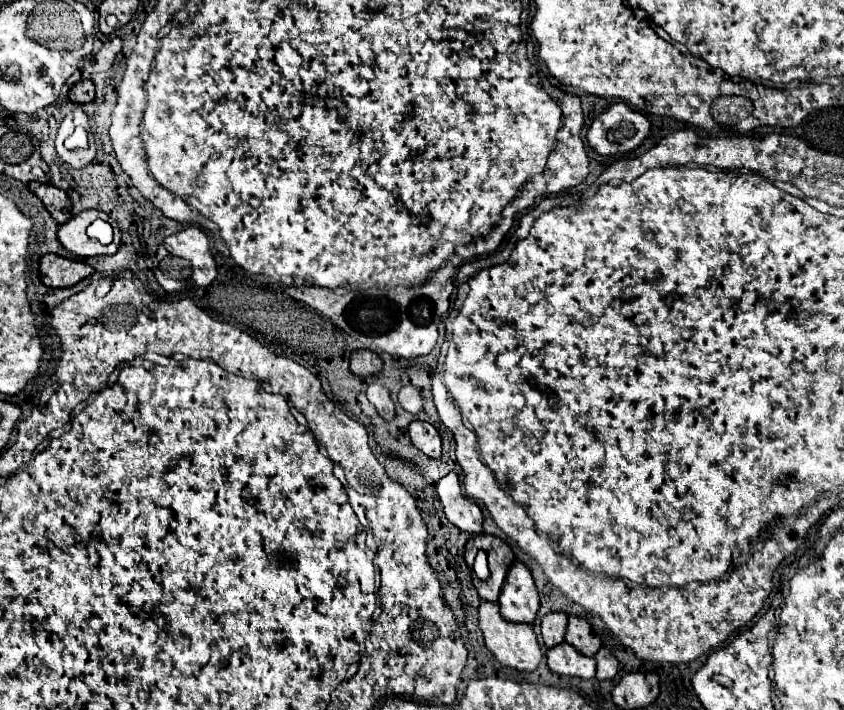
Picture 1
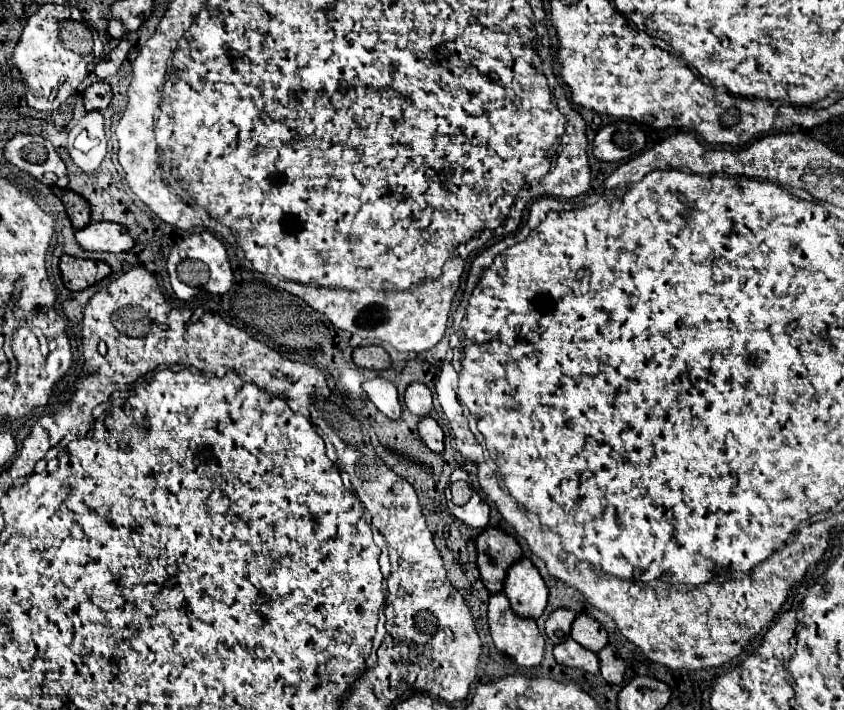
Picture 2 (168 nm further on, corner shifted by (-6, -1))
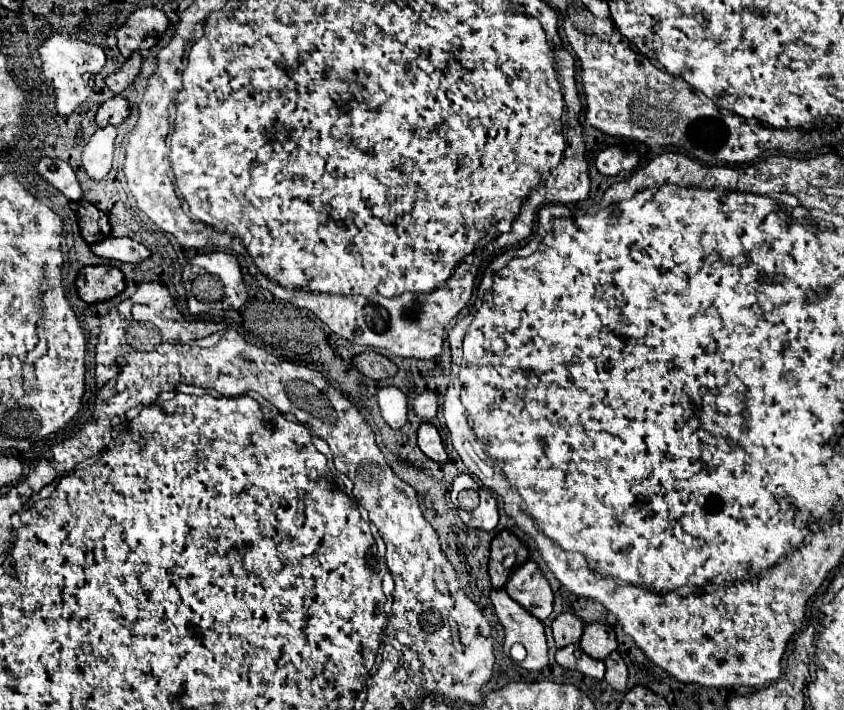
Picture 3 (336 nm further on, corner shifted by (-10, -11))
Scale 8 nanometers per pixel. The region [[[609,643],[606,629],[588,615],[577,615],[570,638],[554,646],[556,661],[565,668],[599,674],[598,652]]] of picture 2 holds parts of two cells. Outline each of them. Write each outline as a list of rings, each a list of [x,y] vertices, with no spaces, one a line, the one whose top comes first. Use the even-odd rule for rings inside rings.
[[[588,615],[576,616],[572,623],[570,638],[596,654],[609,643],[606,629],[601,622]]]
[[[572,638],[555,644],[553,654],[556,661],[565,668],[588,672],[588,674],[600,672],[598,654],[582,647]]]

